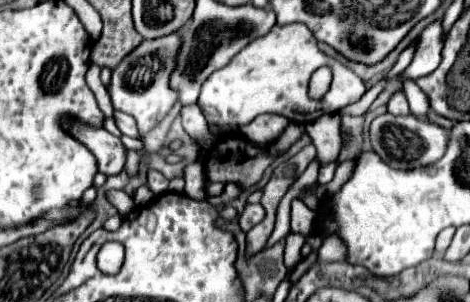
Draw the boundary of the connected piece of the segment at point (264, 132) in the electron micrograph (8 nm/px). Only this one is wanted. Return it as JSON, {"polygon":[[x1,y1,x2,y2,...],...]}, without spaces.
{"polygon":[[258,116,248,126,242,126,238,132,250,142,272,142,276,140,290,120,284,116]]}

